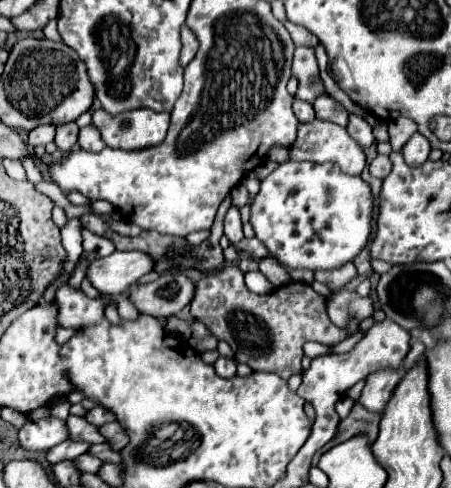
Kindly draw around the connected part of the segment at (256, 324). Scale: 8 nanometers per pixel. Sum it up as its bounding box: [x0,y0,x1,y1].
[190,263,344,381]

